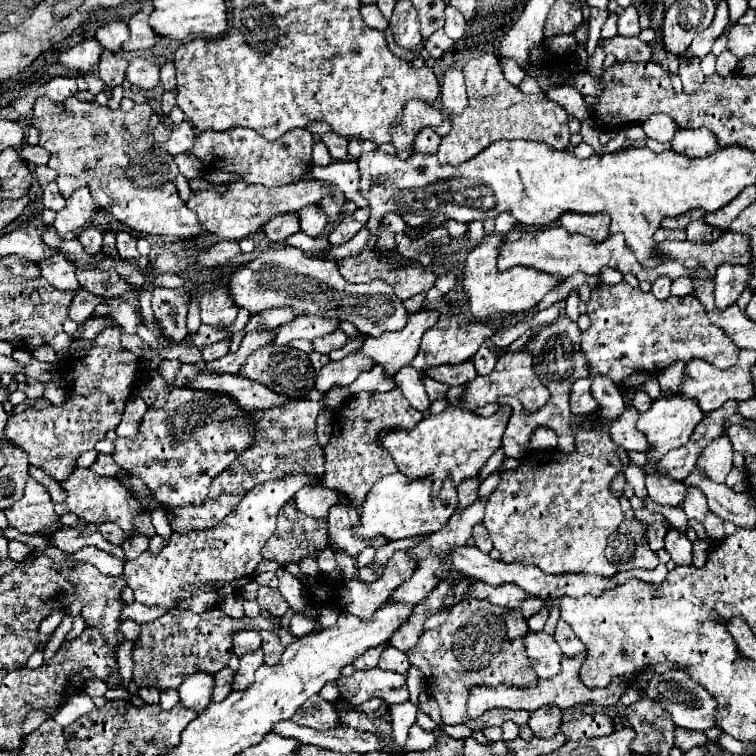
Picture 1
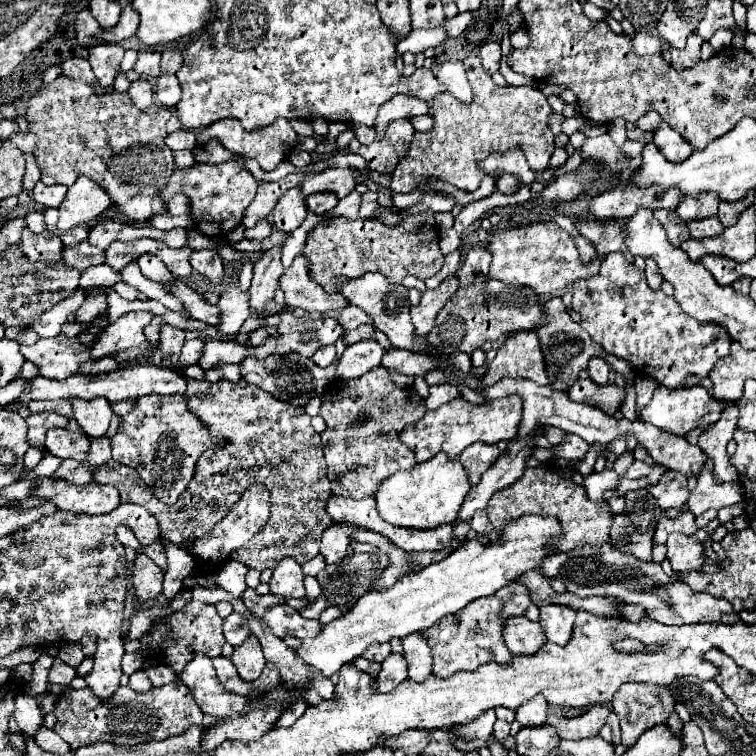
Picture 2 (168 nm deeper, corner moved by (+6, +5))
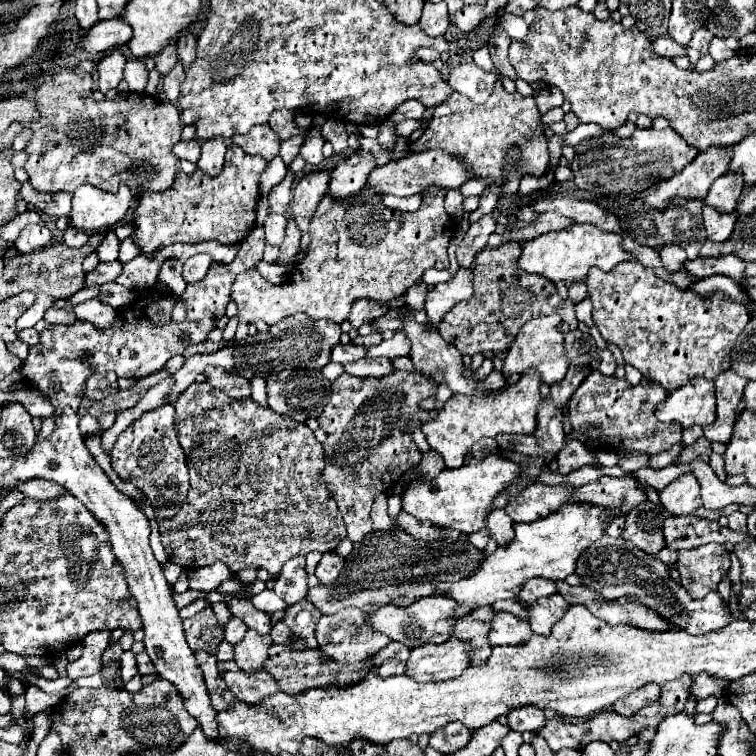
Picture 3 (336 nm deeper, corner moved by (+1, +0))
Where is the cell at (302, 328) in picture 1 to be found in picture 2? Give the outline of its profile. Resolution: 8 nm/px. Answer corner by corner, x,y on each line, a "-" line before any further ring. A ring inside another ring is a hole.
354,305
342,309
338,321
340,321
340,325
342,325
344,329
356,329
358,325
364,325
364,323
366,323
366,325
372,325
372,317
370,317
364,309
354,307

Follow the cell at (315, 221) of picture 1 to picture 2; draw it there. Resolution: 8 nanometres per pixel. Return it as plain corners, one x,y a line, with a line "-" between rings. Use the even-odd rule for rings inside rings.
320,191
316,195
308,195
308,209
316,215
324,215
336,205
338,205
338,199
336,195
332,195
332,191

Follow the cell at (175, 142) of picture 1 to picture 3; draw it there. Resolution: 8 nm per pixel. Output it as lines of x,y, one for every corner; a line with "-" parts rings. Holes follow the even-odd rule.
179,140
173,146
173,154
181,160
189,160
189,162
197,162
201,156
201,142
199,140

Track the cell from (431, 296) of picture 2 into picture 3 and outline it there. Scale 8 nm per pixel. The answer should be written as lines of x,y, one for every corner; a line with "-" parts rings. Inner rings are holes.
459,268
451,282
437,284
427,294
425,314
429,324
437,324
457,302
469,300
473,296
473,272
471,268

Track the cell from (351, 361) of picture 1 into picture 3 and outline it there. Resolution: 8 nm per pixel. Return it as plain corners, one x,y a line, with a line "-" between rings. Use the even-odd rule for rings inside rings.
395,332
395,336
391,340
383,340
377,346
369,346
365,358
397,358
397,356
407,356
409,354
409,340
405,340
405,336
401,336
401,332

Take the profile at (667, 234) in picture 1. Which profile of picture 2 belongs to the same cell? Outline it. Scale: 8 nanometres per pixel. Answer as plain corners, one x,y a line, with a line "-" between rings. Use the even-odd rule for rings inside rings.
658,209
656,211
656,219
664,225
668,239
674,247
680,247
686,239
690,239
688,235
688,223
684,223
684,219
680,219
680,215
676,215
676,211
668,211
668,209

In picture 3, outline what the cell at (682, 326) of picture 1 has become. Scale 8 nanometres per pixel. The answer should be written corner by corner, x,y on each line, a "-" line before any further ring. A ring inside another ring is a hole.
633,260
619,262
609,272
593,268
585,284
593,302
593,324
603,340
615,344
627,364
661,384
667,392
697,378
715,380
721,372
729,370
733,344
749,322
749,314
741,304
697,300
693,292
675,288
651,268

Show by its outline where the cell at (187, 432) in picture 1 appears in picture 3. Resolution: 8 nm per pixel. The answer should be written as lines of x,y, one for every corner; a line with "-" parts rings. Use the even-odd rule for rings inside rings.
165,404
161,408
145,412
125,432
119,434
111,452
111,468
115,470
115,474
121,480
135,484
149,498
159,520
173,518
189,490
187,460
179,444
179,436
175,432
173,418
175,418
173,404

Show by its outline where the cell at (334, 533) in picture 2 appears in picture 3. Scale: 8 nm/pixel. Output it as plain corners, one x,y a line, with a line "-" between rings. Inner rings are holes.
325,552
321,562
317,564
317,570
315,570
315,576
321,580
321,584
327,584
327,582
335,582
341,568
343,568
343,558
335,552

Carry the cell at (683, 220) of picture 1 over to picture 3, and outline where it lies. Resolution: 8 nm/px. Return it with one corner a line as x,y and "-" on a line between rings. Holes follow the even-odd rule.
727,172
713,182
713,186
709,188
703,202
705,202
705,206
711,206
711,208
727,214
727,212
735,210
741,190
743,190
741,176
737,176
737,172

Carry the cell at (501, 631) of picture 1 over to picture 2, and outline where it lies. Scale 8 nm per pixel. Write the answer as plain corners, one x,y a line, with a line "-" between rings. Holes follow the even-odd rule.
510,583
508,587
496,591
496,595
488,595
488,599
476,599
476,603
468,603
464,611
448,615
448,619
440,619
436,627
422,630
422,637
432,649
434,673
438,677
450,677
458,671
474,671
488,661
508,663
512,655
504,645
502,625
508,617
524,615
530,605
530,589
520,583

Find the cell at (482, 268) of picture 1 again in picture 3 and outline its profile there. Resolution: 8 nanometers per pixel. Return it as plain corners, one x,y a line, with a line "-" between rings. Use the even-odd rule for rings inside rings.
571,224
563,230
545,232
533,240
521,242
521,256
517,260
519,268
531,274
545,276
551,282
581,282
591,268
601,268
603,272
609,272
617,262
631,260
629,252
621,248
621,236
603,232
593,224

